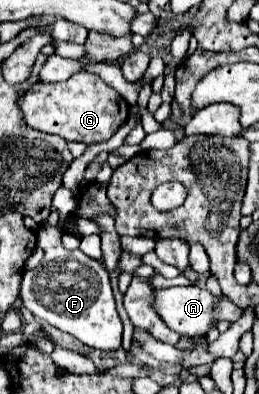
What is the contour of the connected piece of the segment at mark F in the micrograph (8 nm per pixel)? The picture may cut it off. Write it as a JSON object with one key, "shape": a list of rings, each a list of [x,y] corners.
{"shape":[[[38,226],[36,238],[44,242],[40,244],[44,250],[44,258],[38,268],[28,270],[22,276],[20,298],[24,308],[28,308],[36,318],[52,324],[54,328],[72,334],[90,348],[102,352],[118,350],[122,344],[122,324],[116,312],[116,302],[106,268],[80,250],[66,250],[60,242],[62,230],[58,230],[56,226],[44,230],[40,230]]]}

